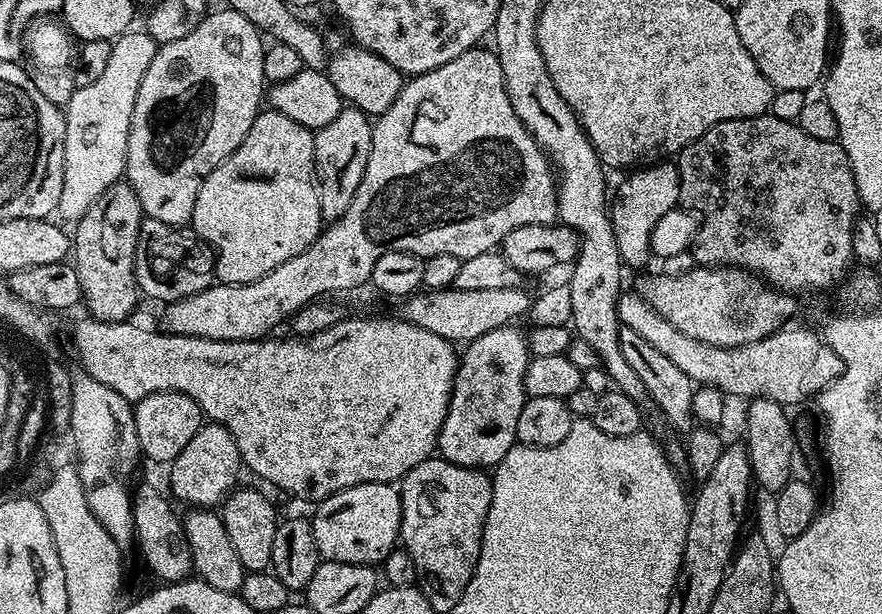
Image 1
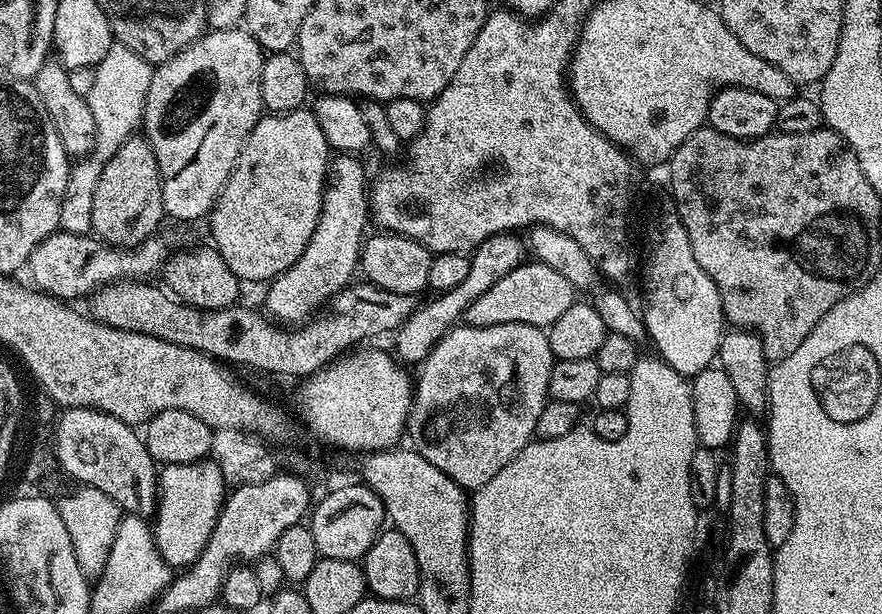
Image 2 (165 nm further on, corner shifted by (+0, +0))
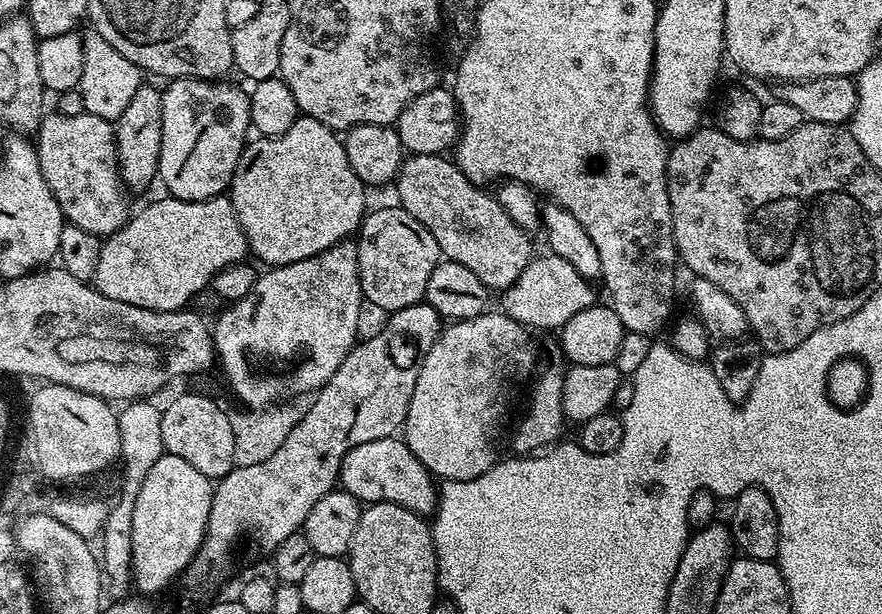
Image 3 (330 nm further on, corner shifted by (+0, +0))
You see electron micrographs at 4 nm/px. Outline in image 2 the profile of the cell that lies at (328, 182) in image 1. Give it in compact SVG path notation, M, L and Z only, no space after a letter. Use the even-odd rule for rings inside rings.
M340 154L329 163L318 226L314 226L306 250L294 266L267 285L268 297L263 307L281 326L299 326L311 320L333 296L353 283L355 272L357 275L360 249L370 228L370 176L368 180L360 159L356 154Z

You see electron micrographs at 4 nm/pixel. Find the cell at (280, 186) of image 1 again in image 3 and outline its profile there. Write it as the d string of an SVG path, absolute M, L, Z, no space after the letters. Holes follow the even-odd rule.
M301 114L296 117L294 126L286 130L286 134L254 140L240 155L230 185L230 199L248 239L248 251L253 257L256 255L264 266L281 268L322 254L341 240L349 239L359 229L366 215L366 186L360 181L358 174L350 170L350 158L346 158L344 141L333 129Z

